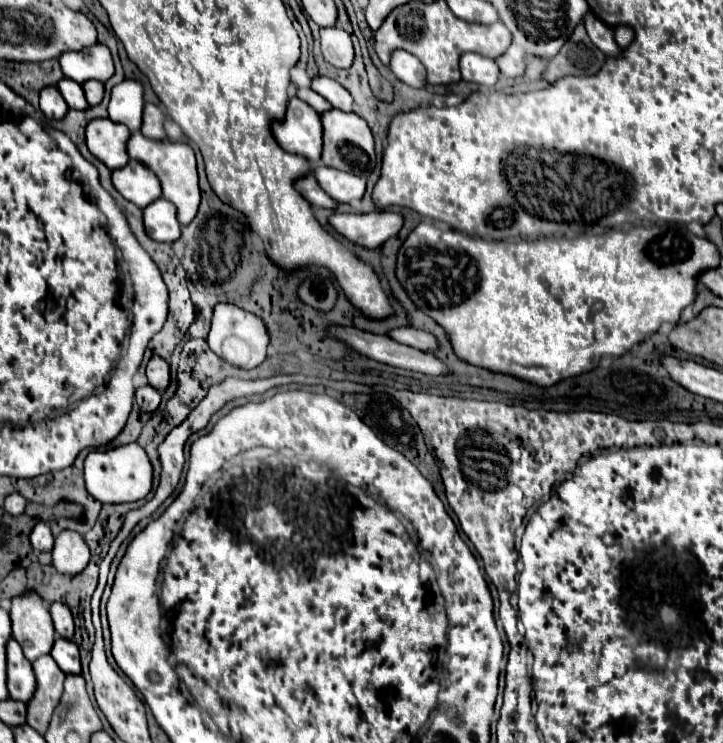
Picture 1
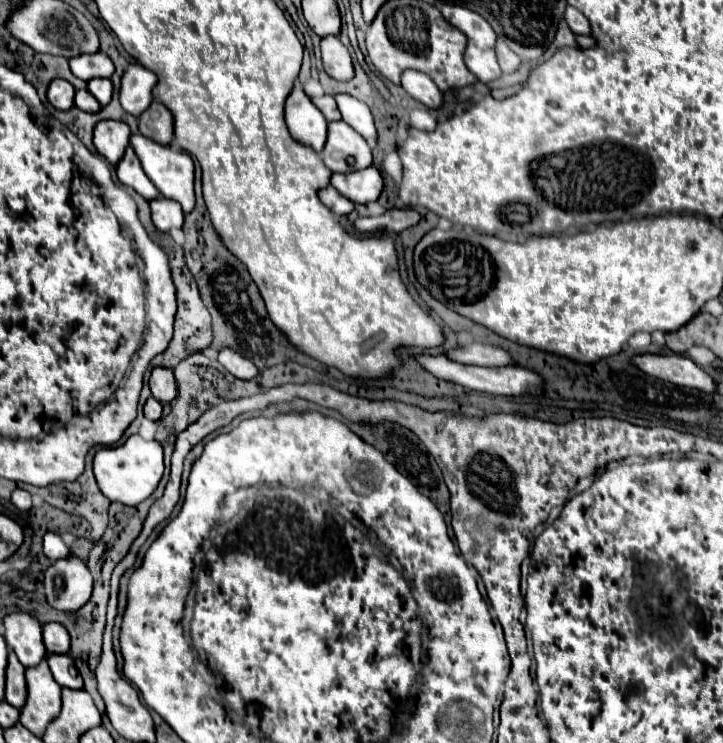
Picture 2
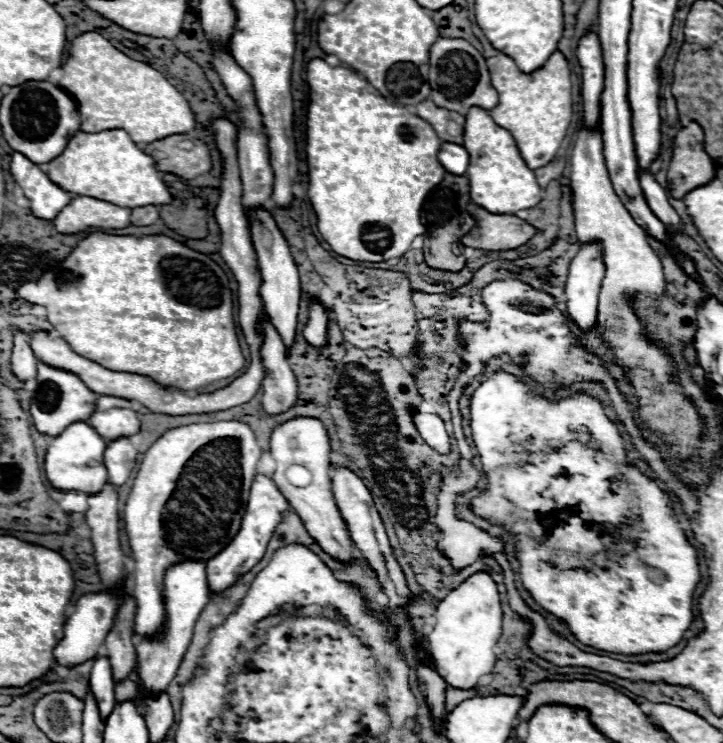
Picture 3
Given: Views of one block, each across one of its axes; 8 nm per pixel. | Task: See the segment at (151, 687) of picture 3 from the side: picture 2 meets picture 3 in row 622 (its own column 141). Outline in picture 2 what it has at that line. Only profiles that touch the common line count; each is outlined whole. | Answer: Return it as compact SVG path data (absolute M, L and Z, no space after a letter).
M132 146L126 148L126 154L124 158L116 164L116 174L118 174L118 180L124 184L124 186L130 186L134 188L140 196L144 196L146 200L154 200L156 196L160 196L160 192L156 190L156 186L148 180L148 176L144 174L142 166L140 166L140 160L138 156L134 154Z

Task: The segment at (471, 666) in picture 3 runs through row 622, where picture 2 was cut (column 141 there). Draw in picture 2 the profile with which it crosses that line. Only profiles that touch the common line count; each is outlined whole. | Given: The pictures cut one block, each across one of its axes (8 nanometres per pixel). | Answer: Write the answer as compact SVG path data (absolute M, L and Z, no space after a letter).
M140 434L130 436L122 446L102 448L94 456L94 476L102 494L112 502L136 506L146 500L158 486L164 472L162 446L156 440L144 440Z

